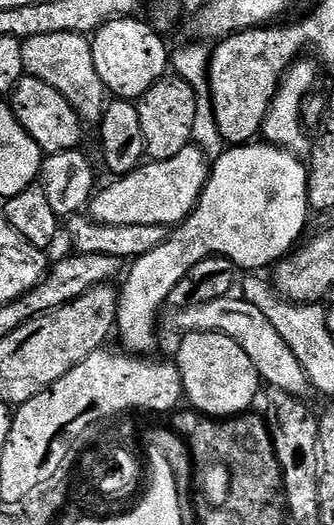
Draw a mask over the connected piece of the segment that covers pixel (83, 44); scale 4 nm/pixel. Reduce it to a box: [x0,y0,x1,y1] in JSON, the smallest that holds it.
[37,33,109,123]

